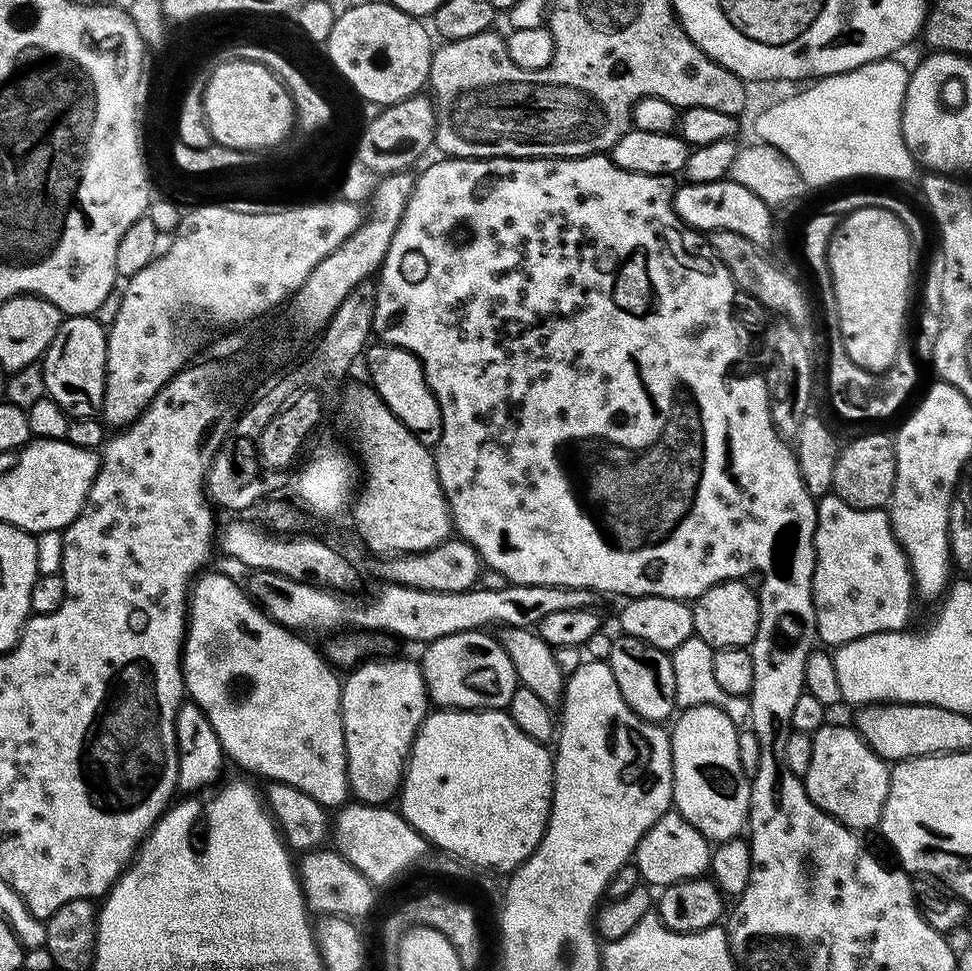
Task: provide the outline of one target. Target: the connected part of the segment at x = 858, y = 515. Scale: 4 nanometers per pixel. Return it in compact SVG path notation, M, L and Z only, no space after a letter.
M831 494L819 497L816 506L816 565L812 579L812 605L816 608L816 635L819 643L839 646L854 642L854 638L866 638L866 634L905 631L909 627L912 596L912 567L904 557L900 543L896 541L887 511L878 508L858 510Z

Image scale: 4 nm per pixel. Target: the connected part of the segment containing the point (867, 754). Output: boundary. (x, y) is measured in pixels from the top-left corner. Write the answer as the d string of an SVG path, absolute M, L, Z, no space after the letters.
M826 722L818 731L811 733L814 742L814 754L810 757L810 770L803 776L804 789L811 800L817 804L826 815L834 817L839 824L853 830L860 828L875 829L880 822L880 815L888 793L889 765L868 745L855 727L844 724Z

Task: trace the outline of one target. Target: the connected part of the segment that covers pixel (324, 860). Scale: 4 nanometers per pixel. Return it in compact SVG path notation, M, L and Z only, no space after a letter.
M313 849L301 855L297 863L297 880L303 890L305 904L318 916L338 916L341 919L359 920L374 906L375 887L362 873L330 849Z

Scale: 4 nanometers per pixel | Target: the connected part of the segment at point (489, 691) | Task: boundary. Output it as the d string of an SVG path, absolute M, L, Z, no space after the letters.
M484 630L438 638L423 649L424 681L433 705L444 710L504 710L518 686L510 654Z

